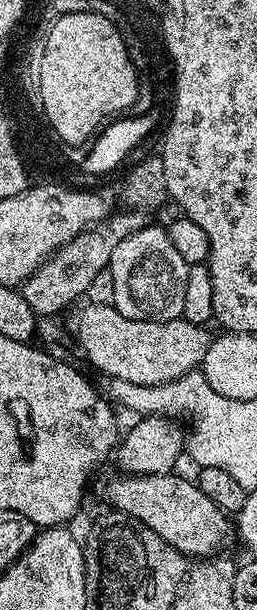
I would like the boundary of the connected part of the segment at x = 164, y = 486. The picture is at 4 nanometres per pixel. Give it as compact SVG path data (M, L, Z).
M179 473L161 474L118 474L107 480L101 487L101 495L110 508L116 512L125 513L128 517L139 519L145 526L150 527L169 546L189 557L205 559L220 552L221 547L233 537L232 520L218 506L200 491L194 480L179 476Z

